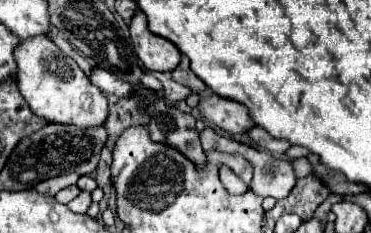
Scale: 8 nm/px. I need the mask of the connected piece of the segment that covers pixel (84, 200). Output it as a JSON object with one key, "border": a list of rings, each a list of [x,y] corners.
{"border":[[[82,190],[72,202],[68,202],[68,208],[70,210],[74,210],[74,212],[80,212],[80,214],[84,214],[86,210],[88,210],[88,206],[90,206],[90,192],[86,192],[86,190]]]}

